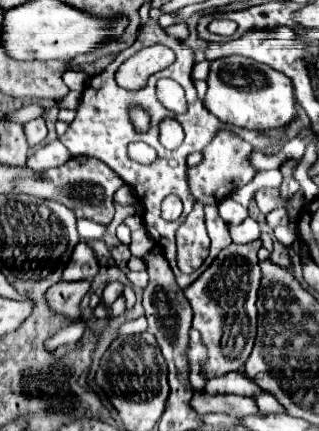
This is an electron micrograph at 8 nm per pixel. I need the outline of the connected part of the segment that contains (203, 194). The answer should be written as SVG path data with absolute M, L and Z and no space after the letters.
M222 128L216 132L212 142L202 150L202 162L194 168L188 168L188 186L194 196L194 206L204 208L208 204L218 206L224 198L234 194L238 188L246 186L254 178L254 168L246 162L246 154L250 154L250 146L246 140L238 138L238 134Z

